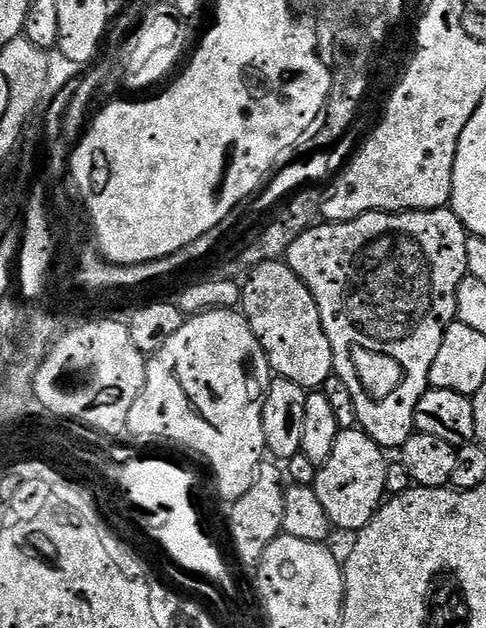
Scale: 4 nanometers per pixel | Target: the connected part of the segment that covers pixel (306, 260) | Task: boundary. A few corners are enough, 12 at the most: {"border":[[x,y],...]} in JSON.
{"border":[[448,207],[288,246],[359,430],[399,449],[456,319]]}

